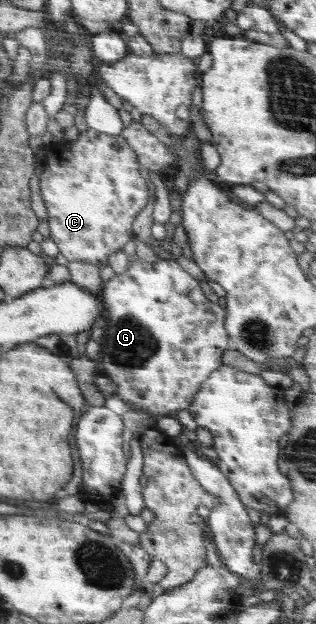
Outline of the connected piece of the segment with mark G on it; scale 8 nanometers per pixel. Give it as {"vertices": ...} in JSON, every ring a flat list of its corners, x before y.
{"vertices":[[165,255,158,263,134,258,127,271,104,283,101,295,107,315,100,373,107,375,117,385,117,395,139,412,165,417,187,409,202,389,203,382,222,367,225,351,232,350,229,333,225,331,227,306,215,303,215,299,207,295,207,287,203,287,183,263]]}

